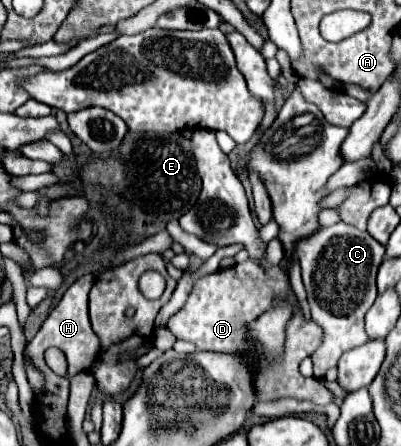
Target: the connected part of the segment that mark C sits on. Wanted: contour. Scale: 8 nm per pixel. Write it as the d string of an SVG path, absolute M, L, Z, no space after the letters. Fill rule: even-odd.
M341 221L331 227L321 227L307 239L299 239L295 243L295 253L301 261L301 273L313 321L319 323L325 333L321 347L311 355L315 377L321 379L325 377L327 369L337 367L339 357L347 349L359 347L369 339L363 317L377 297L375 275L385 257L385 247L367 231L359 231Z

